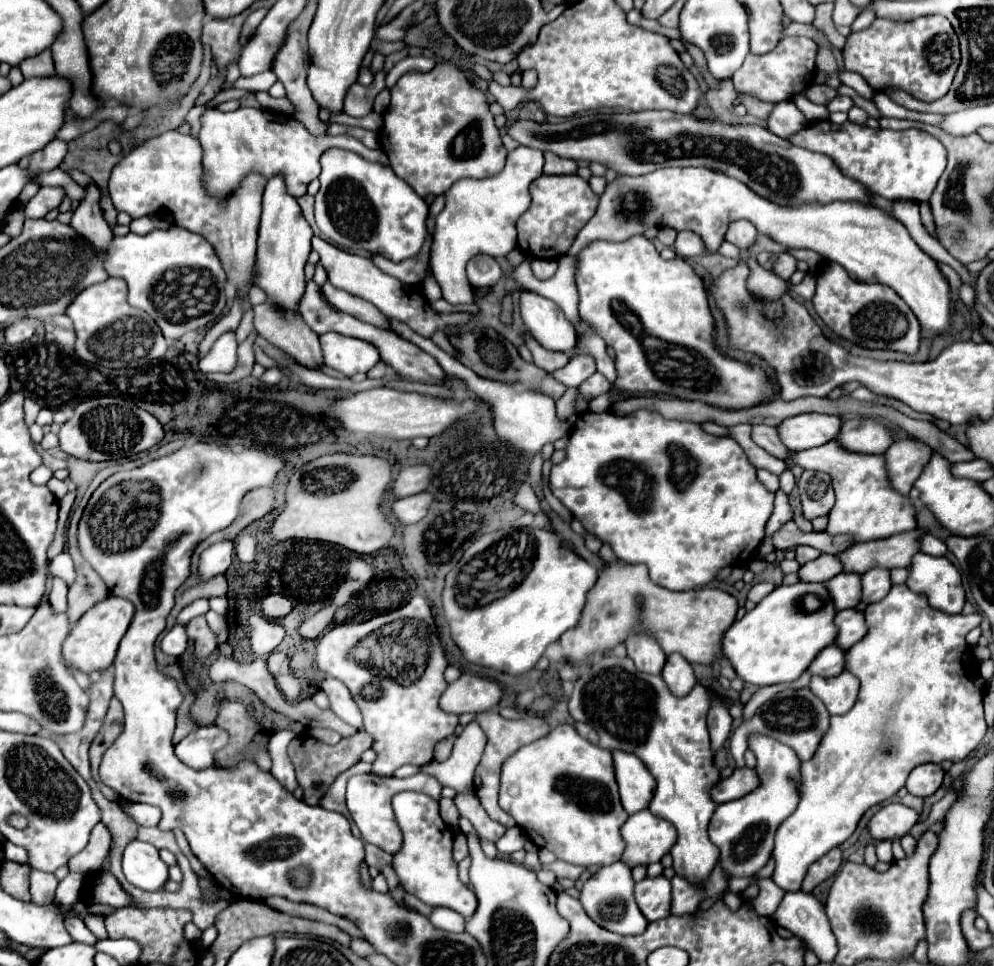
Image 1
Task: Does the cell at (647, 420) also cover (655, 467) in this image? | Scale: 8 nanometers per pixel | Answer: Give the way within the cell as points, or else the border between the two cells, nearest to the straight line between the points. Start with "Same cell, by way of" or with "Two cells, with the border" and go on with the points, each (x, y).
Same cell, by way of (646, 442)

